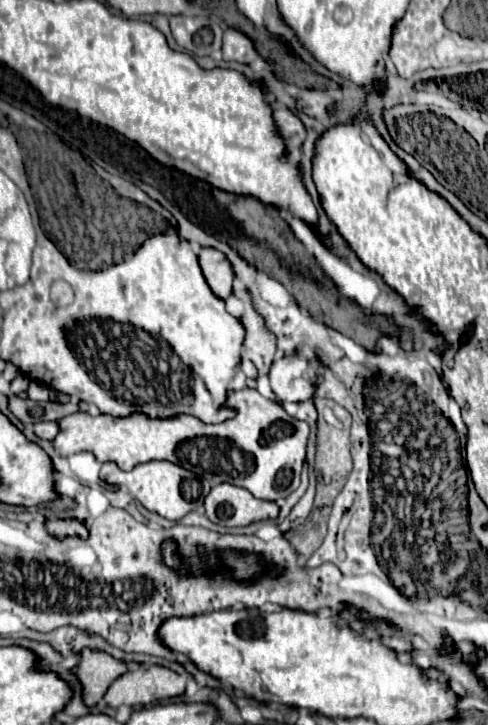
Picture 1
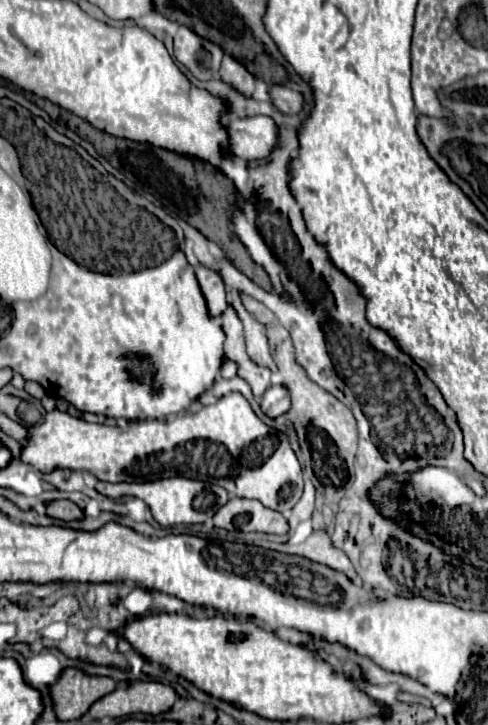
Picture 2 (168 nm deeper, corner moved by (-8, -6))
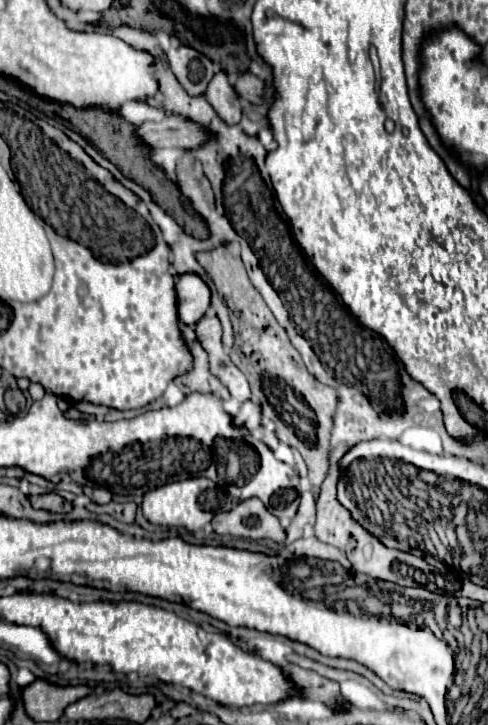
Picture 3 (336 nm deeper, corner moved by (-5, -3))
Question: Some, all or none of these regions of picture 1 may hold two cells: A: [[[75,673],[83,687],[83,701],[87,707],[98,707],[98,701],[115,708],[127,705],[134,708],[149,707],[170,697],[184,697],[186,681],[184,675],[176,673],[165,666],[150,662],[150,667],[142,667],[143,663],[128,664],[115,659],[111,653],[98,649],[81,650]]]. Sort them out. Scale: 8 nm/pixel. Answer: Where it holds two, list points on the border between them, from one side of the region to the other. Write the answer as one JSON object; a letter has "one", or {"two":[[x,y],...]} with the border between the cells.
{"A":{"two":[[129,664],[127,669],[105,691],[102,697],[104,702]]}}

